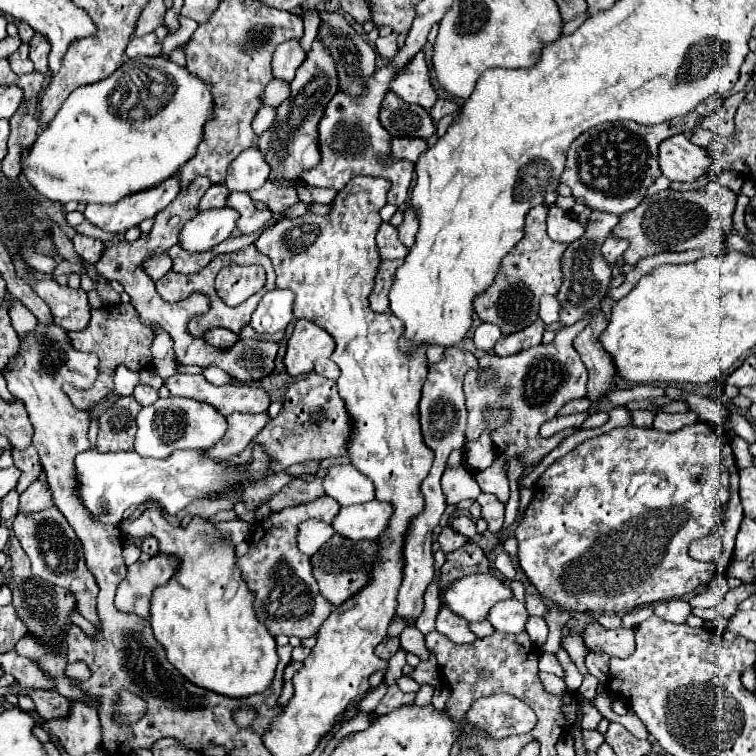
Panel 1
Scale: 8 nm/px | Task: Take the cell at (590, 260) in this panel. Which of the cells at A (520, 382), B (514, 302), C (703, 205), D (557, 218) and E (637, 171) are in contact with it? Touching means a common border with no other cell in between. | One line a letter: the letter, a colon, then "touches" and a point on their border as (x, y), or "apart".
A: touches (580, 319)
B: touches (560, 269)
C: touches (616, 225)
D: touches (579, 236)
E: touches (606, 212)

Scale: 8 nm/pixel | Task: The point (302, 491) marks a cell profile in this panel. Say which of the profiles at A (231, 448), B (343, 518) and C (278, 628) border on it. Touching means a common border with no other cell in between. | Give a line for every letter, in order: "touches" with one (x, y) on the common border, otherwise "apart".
A: apart
B: apart
C: touches (300, 504)

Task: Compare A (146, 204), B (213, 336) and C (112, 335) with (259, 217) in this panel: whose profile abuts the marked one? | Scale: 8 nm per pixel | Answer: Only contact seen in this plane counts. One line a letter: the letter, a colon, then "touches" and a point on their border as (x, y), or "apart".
A: apart
B: apart
C: apart

